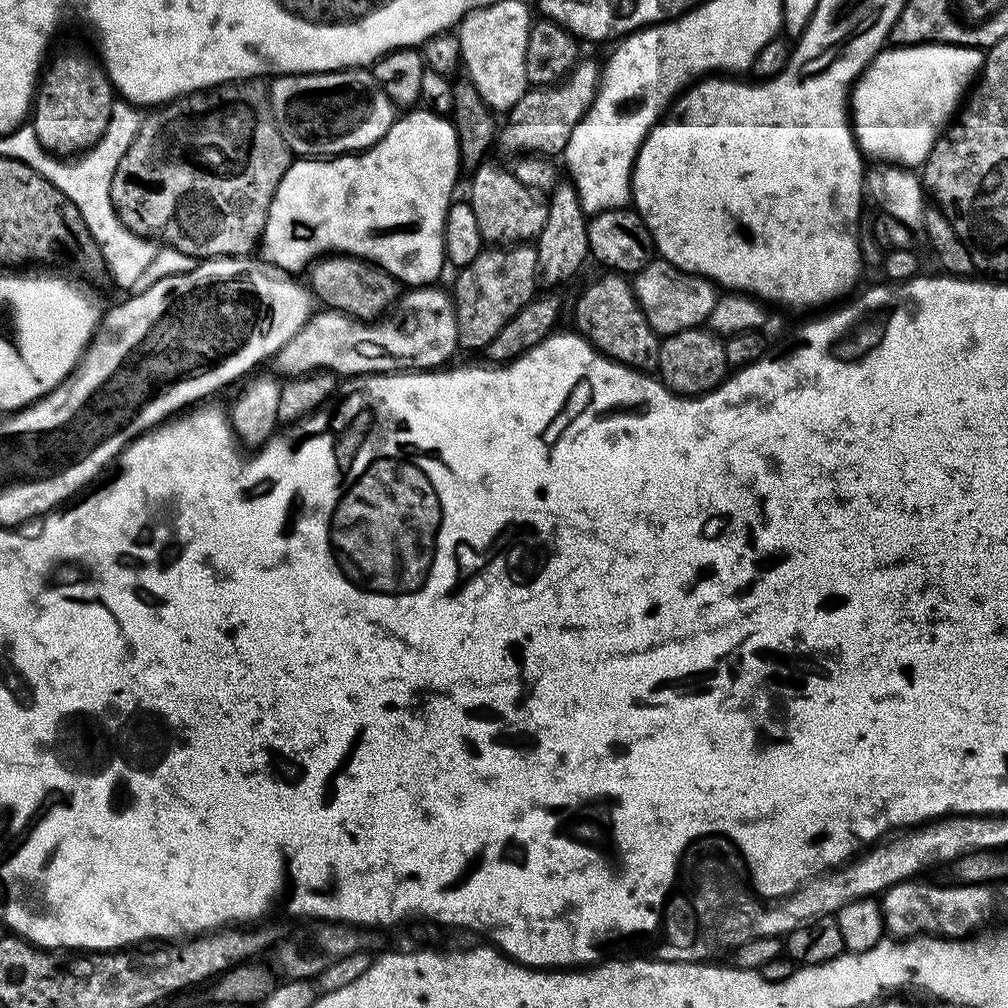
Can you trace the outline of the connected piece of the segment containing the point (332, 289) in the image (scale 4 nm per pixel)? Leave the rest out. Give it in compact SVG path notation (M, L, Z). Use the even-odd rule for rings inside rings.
M329 254L319 257L307 269L307 283L317 301L320 300L325 309L334 312L344 312L347 316L357 316L359 320L373 321L389 315L395 309L401 295L402 285L386 270L361 256L345 256Z

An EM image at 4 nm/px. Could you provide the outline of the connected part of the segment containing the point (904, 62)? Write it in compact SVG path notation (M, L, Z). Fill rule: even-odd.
M957 44L888 46L881 50L850 89L850 123L861 153L868 158L873 156L876 159L873 161L887 162L892 166L913 170L923 166L936 139L953 123L958 109L981 75L984 58L981 49L963 48Z

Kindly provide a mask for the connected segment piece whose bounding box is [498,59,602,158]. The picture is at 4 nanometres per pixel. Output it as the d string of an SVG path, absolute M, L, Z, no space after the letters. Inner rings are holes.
M581 59L572 67L571 72L563 80L547 86L532 86L527 92L518 98L516 105L507 113L502 127L498 132L498 148L504 152L516 152L515 154L539 154L549 158L556 158L563 153L564 148L570 142L570 134L574 134L574 126L588 113L588 107L596 97L596 88L600 85L602 68L599 63L592 60Z

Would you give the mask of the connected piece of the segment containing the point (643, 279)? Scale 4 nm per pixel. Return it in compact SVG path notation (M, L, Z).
M663 258L652 259L646 267L635 273L632 285L636 300L651 328L663 337L705 323L718 299L718 290L712 281L683 272Z

